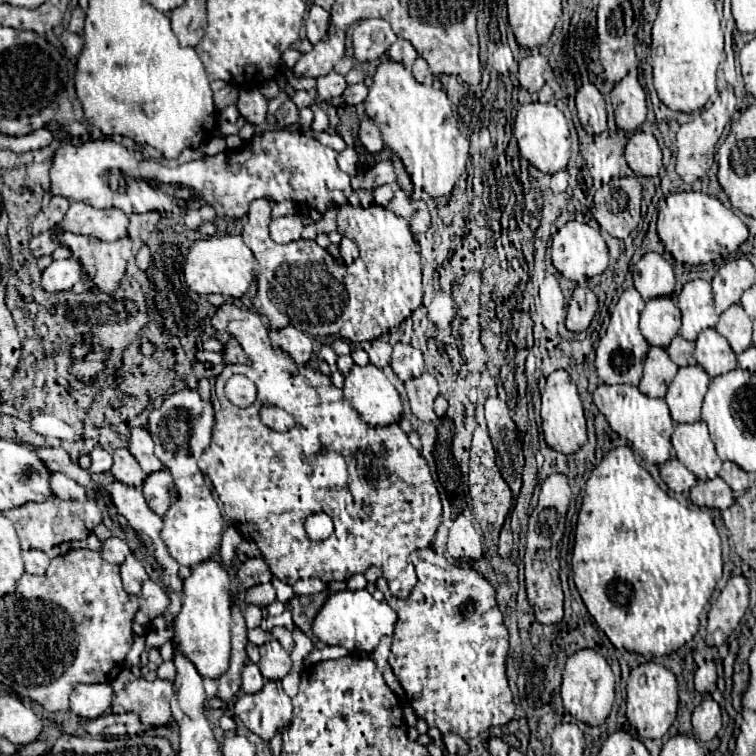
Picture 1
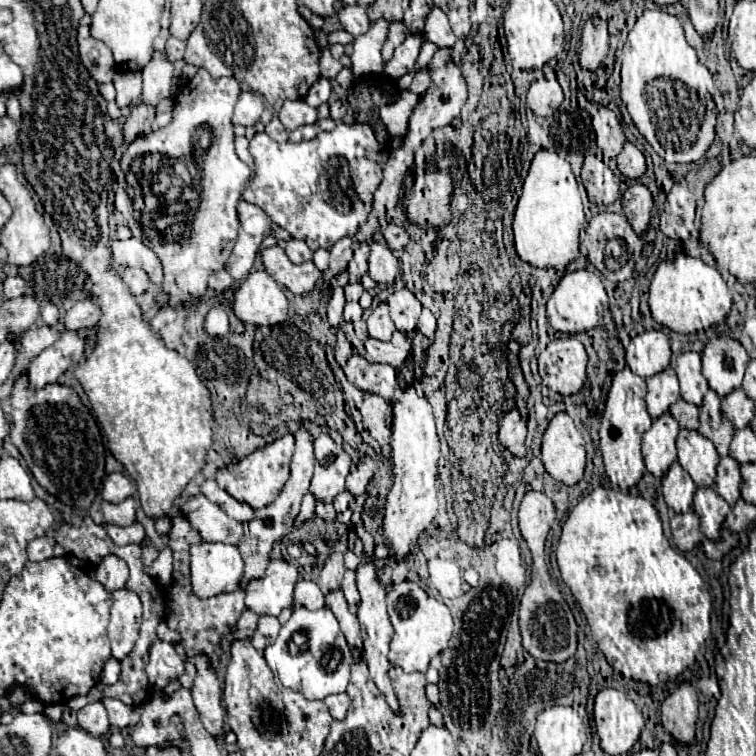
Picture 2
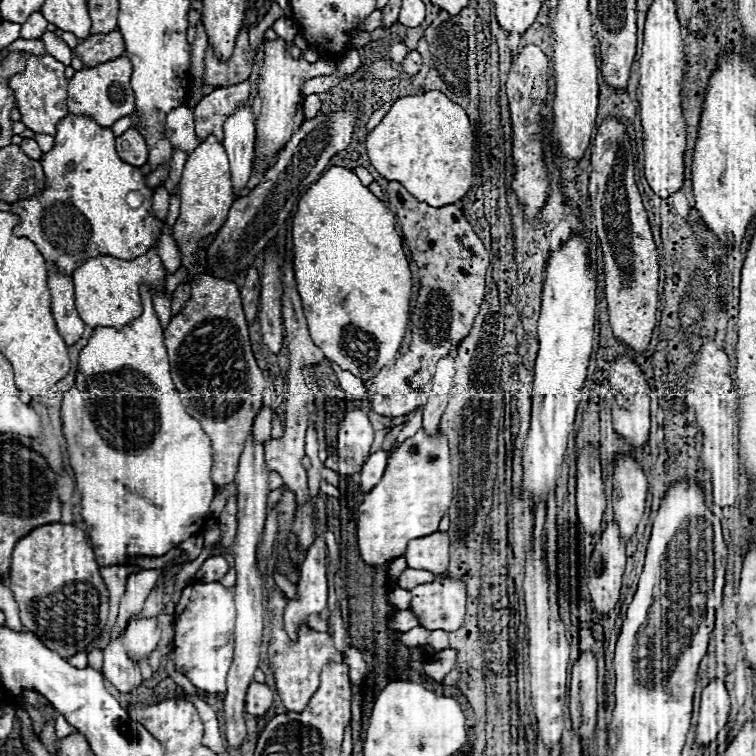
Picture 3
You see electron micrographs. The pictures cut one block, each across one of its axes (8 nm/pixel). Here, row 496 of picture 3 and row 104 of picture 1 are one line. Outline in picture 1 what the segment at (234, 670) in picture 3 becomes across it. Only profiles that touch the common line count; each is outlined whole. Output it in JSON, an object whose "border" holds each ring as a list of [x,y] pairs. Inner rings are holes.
{"border":[[[256,88],[242,90],[240,98],[238,98],[238,110],[250,124],[262,124],[266,120],[268,100]]]}

